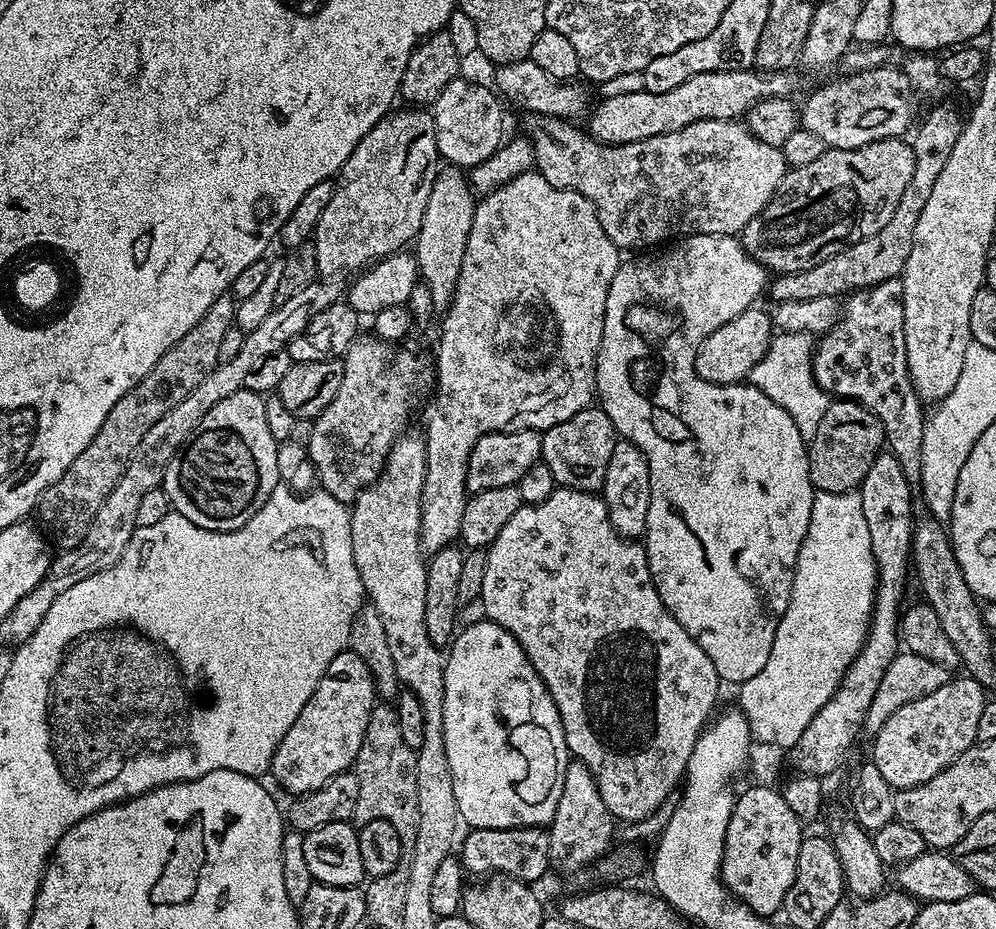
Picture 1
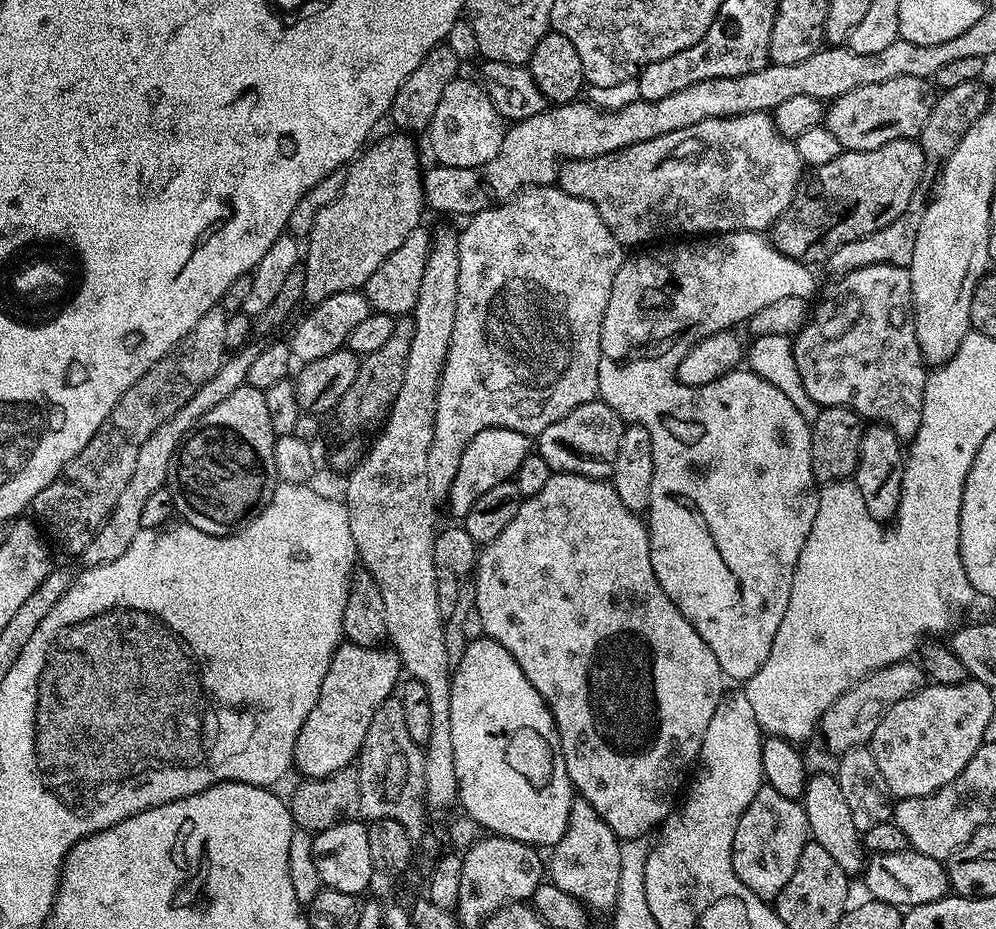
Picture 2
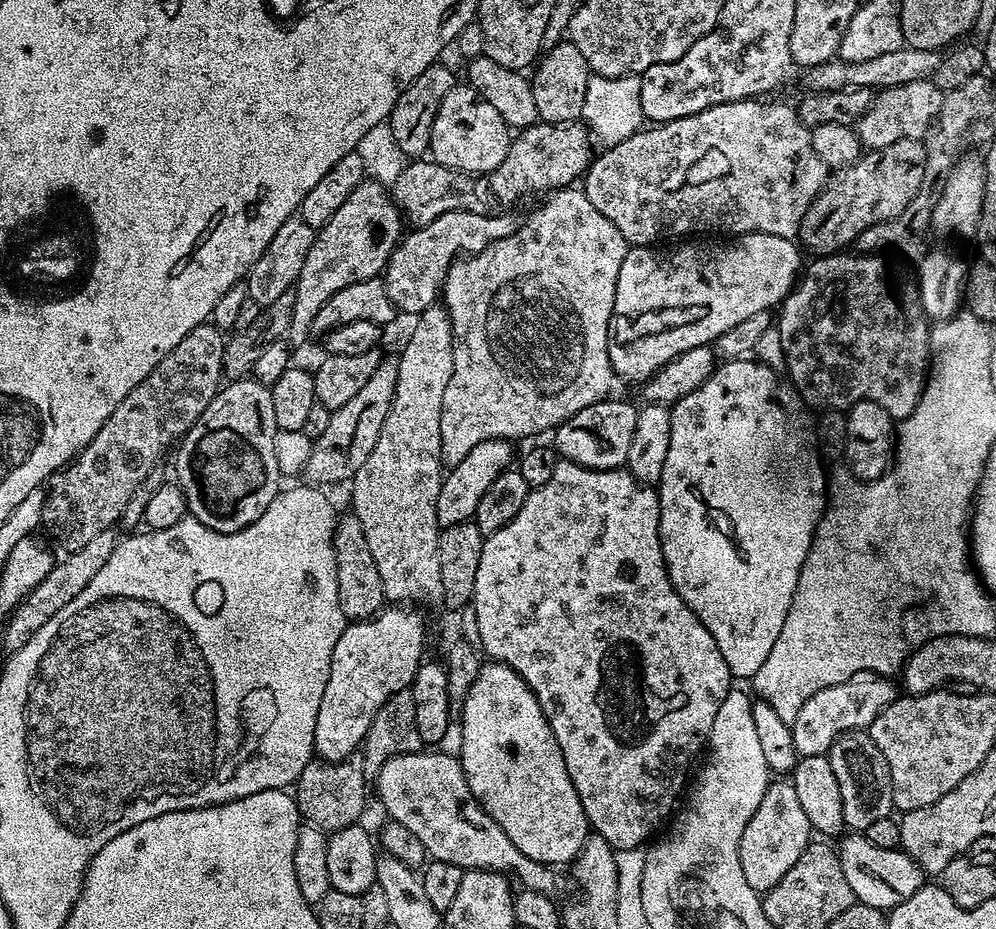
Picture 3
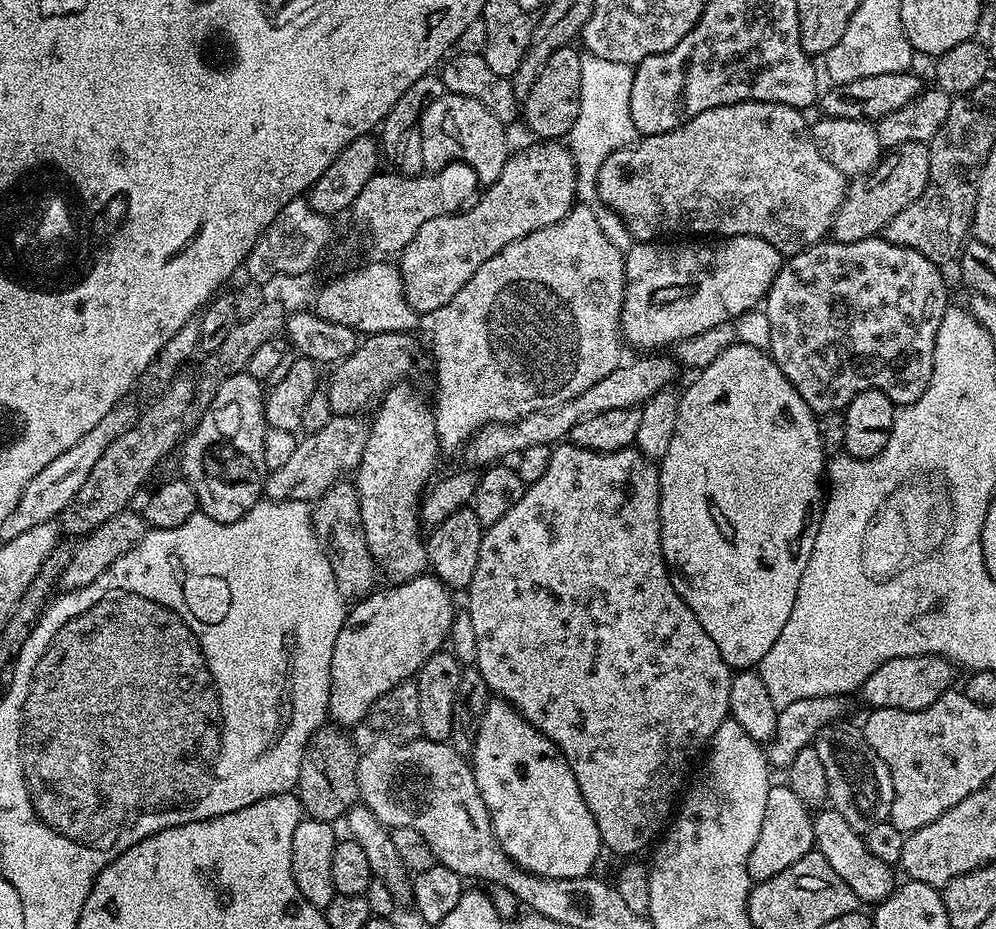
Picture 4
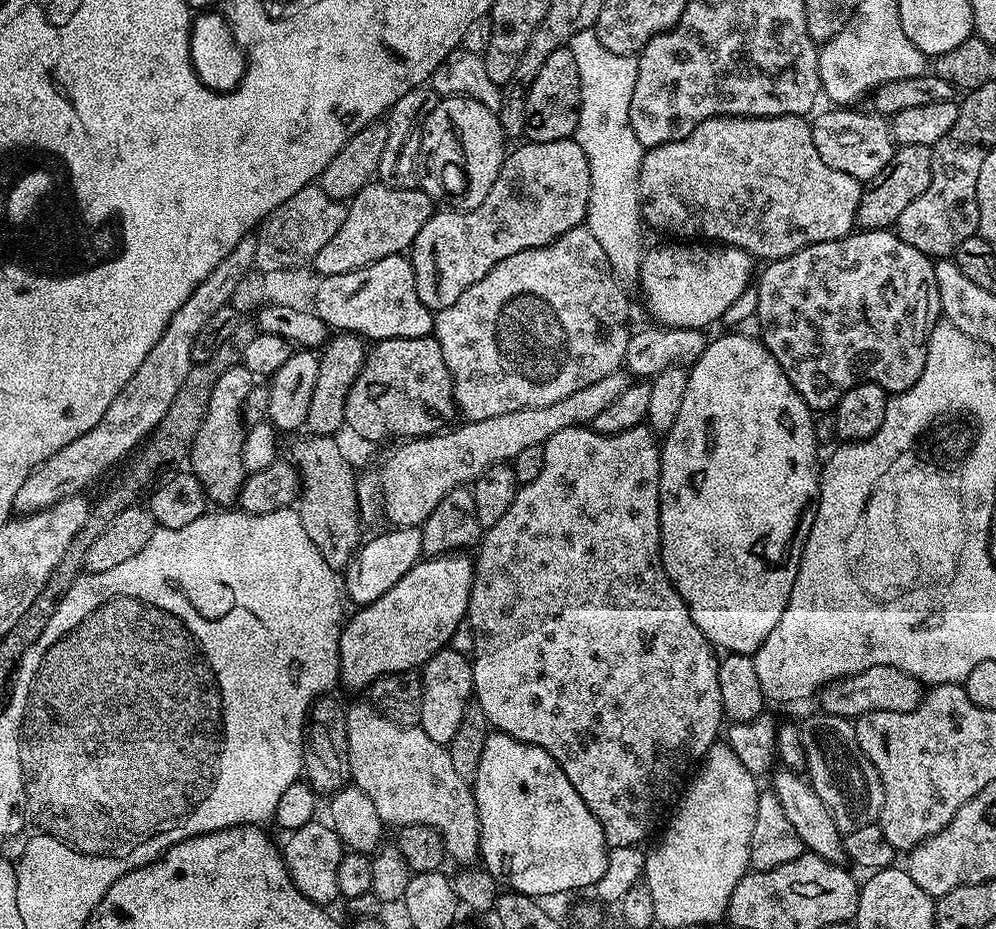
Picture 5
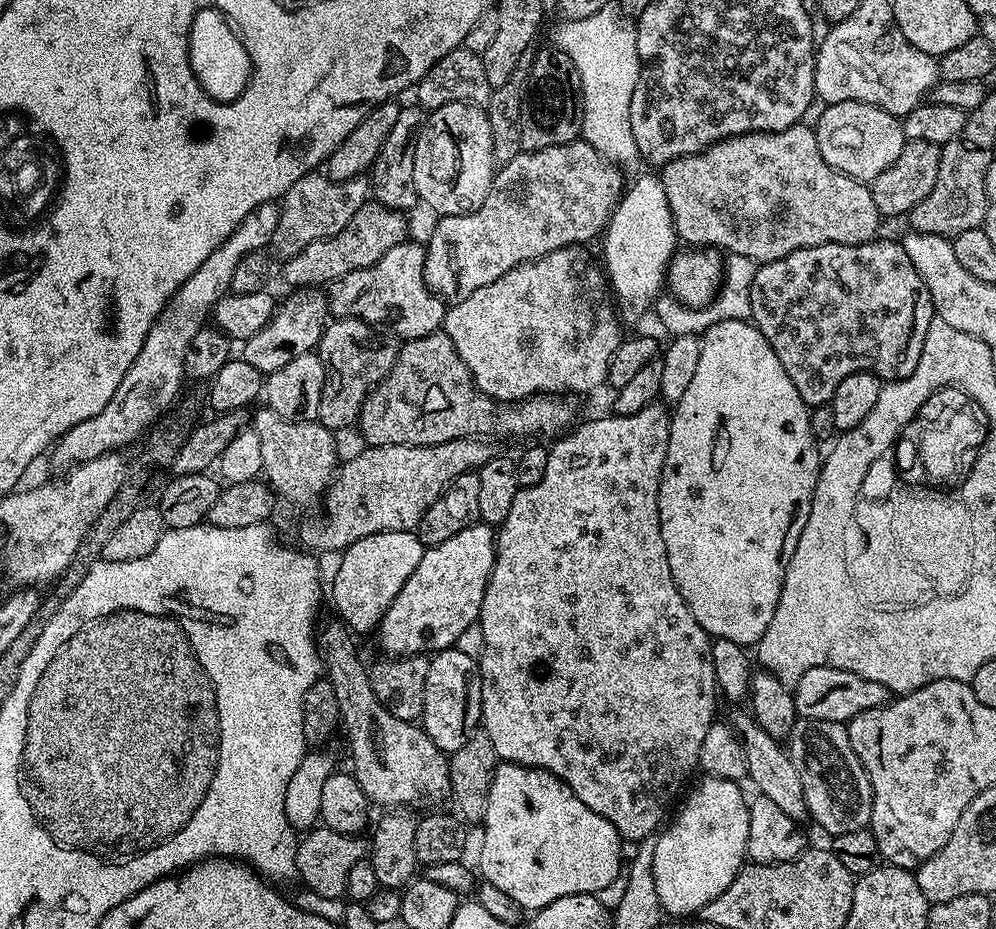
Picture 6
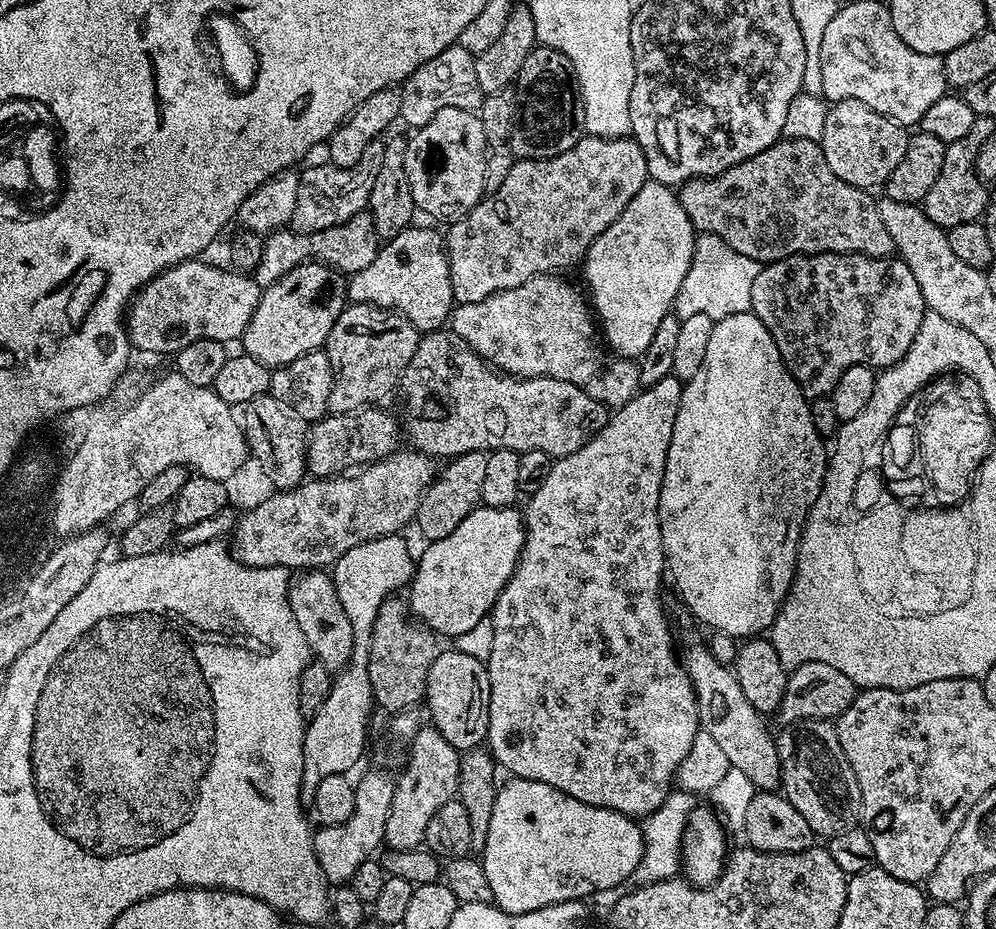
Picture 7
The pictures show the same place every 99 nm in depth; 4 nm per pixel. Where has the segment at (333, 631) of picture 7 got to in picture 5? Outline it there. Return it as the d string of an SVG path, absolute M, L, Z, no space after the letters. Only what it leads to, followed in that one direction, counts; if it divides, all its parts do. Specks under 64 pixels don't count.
M371 703L351 704L346 708L346 734L350 746L351 783L370 797L385 825L421 824L434 826L444 839L449 857L460 866L477 863L480 854L480 819L472 784L454 770L447 747L430 738L420 727L404 727L387 720Z

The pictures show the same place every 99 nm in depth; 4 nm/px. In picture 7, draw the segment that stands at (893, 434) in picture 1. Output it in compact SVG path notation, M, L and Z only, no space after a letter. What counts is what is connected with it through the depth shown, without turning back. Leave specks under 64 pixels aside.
M853 252L787 256L785 260L765 263L754 280L751 297L752 315L770 330L770 338L774 338L778 354L782 354L782 362L786 362L786 370L790 370L809 401L831 397L838 378L850 366L864 364L883 370L897 364L906 350L910 350L910 342L914 342L926 311L922 290L904 260Z

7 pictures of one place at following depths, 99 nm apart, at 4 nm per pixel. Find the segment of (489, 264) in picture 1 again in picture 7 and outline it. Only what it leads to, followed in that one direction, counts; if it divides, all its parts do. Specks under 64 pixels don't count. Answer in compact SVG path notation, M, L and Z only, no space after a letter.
M541 274L522 282L522 286L490 294L482 302L456 304L450 331L505 376L545 376L585 386L602 368L601 345L592 337L598 328L585 293L556 276Z

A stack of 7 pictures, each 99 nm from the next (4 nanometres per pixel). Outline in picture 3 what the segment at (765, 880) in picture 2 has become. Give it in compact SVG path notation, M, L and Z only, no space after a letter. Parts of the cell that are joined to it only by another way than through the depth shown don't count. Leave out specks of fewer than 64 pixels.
M776 778L769 783L762 802L758 802L758 810L742 830L742 838L738 842L738 862L742 862L742 874L746 882L756 892L768 892L783 876L802 858L806 846L813 839L812 823L802 811L798 803L798 794L794 794L794 786L784 778Z

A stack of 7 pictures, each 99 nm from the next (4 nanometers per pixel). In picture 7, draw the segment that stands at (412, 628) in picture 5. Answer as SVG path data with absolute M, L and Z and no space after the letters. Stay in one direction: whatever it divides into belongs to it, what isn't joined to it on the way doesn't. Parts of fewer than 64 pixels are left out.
M477 506L446 538L438 538L427 545L428 549L415 561L415 572L407 589L406 603L415 619L423 622L437 637L454 638L466 634L473 626L491 613L498 594L514 574L524 545L524 517L519 507L486 508Z

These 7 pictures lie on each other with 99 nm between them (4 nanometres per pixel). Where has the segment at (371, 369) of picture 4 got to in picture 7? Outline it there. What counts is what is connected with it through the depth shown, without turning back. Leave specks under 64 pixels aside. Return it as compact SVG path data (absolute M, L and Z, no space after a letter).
M437 330L434 332L423 333L418 342L418 350L414 354L414 358L410 362L410 366L404 371L398 385L399 391L404 391L404 396L408 399L408 424L406 420L406 436L412 439L411 447L417 452L423 452L424 455L433 458L451 458L453 456L461 456L462 454L470 454L471 452L490 453L499 448L506 450L514 450L515 452L529 452L530 450L542 450L542 454L559 458L566 454L574 454L574 450L578 450L582 446L586 446L586 442L594 434L598 434L598 430L602 430L602 426L608 421L610 415L609 409L605 407L599 400L595 400L587 393L584 386L579 384L571 384L570 382L562 382L558 378L546 378L539 376L538 378L521 378L519 376L505 376L496 371L492 365L485 362L484 359L477 354L465 340L458 338L458 334L454 334L448 330Z

